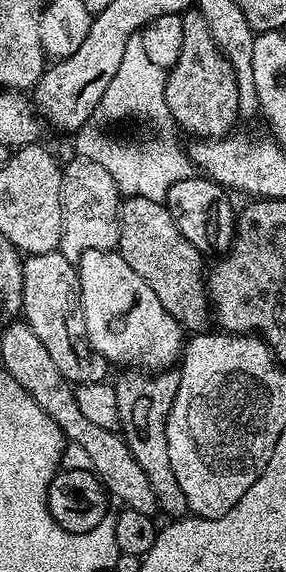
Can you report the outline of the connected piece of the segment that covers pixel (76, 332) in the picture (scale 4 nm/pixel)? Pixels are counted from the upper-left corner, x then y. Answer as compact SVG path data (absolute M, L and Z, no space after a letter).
M59 251L54 253L34 253L22 261L22 287L24 288L23 320L42 339L42 347L54 359L58 371L73 386L98 383L107 378L110 362L90 343L86 335L86 319L80 306L80 280L76 265L68 261Z

